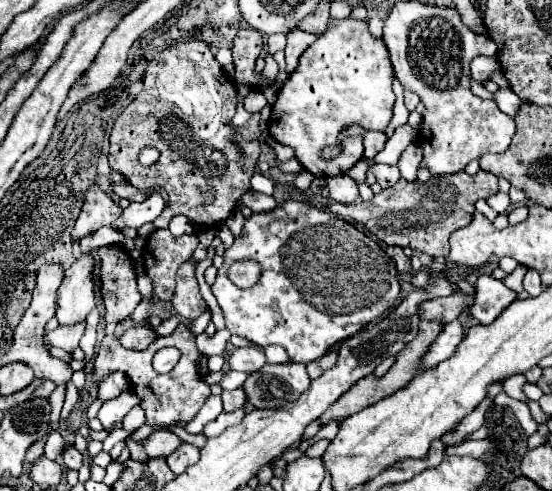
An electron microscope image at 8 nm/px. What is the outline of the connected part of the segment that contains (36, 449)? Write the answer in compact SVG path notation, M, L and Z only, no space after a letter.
M42 437L42 441L38 441L36 445L30 447L30 451L26 453L26 459L24 459L24 467L26 467L26 469L30 469L30 465L32 465L38 457L44 455L44 443L46 443L46 437Z

